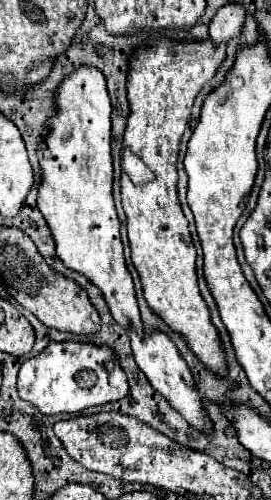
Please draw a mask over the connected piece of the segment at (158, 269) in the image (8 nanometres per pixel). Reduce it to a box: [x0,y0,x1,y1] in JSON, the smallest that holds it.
[122,37,228,379]

